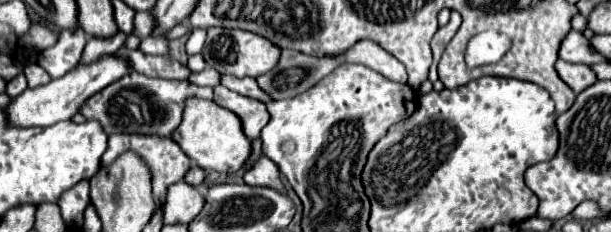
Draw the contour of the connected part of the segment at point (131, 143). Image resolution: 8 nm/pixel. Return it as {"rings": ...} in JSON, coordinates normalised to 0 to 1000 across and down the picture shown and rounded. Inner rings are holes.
{"rings":[[[187,573],[177,591],[177,642],[173,659],[167,668],[167,711],[177,711],[187,694],[187,677],[193,677],[196,659],[216,642],[223,651],[239,703],[242,720],[249,728],[249,797],[252,797],[252,866],[255,884],[265,884],[268,875],[268,849],[272,849],[272,815],[275,797],[285,797],[291,780],[301,772],[301,754],[308,746],[308,728],[314,720],[314,694],[298,659],[298,642],[275,591],[232,591],[232,582],[223,582],[223,573]],[[187,651],[187,659],[177,659]]]}

